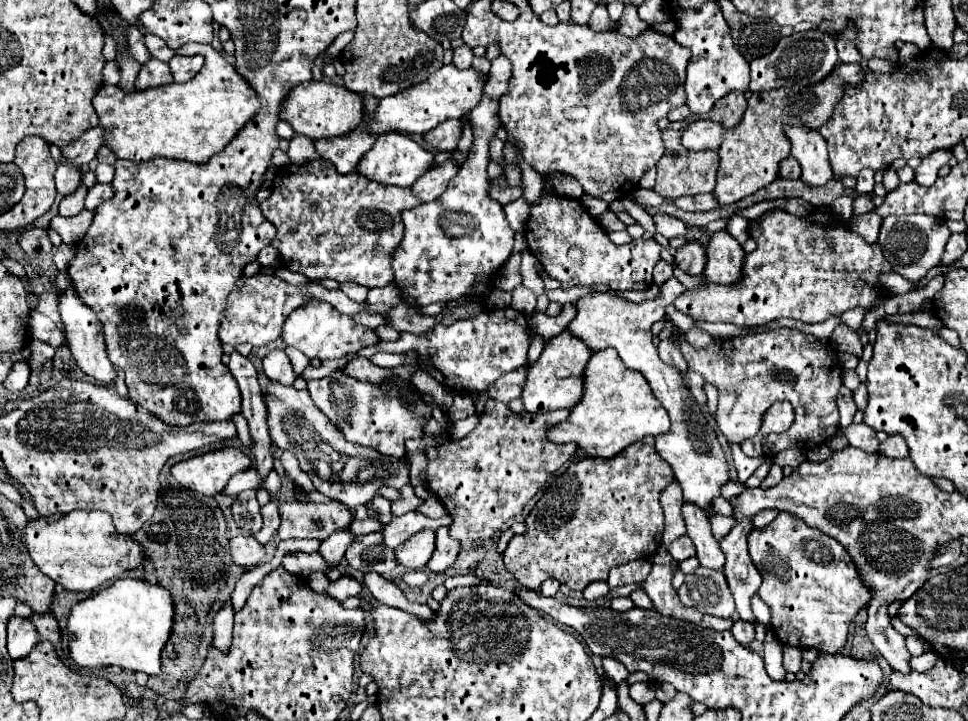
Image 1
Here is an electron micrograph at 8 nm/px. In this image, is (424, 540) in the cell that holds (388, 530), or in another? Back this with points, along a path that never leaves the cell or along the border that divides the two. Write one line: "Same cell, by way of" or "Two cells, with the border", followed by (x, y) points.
Two cells, with the border (394, 549), (400, 547), (401, 543), (407, 541), (407, 539), (409, 539), (411, 535), (417, 534), (419, 531), (425, 529), (432, 529), (435, 532)

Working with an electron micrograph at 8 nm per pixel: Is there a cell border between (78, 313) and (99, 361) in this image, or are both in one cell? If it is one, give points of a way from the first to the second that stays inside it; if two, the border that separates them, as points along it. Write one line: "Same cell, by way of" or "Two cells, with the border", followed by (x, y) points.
Same cell, by way of (96, 349)

